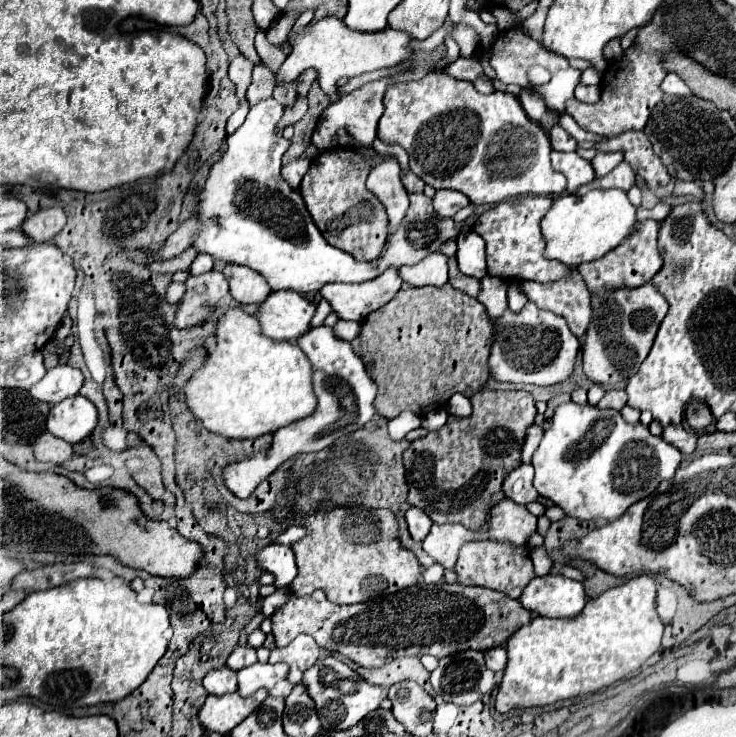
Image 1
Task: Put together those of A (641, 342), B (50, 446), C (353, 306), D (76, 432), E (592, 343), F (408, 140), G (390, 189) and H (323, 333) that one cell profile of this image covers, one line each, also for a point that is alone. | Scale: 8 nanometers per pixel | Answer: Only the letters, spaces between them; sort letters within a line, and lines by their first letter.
A E
B
C
D
F
G
H

